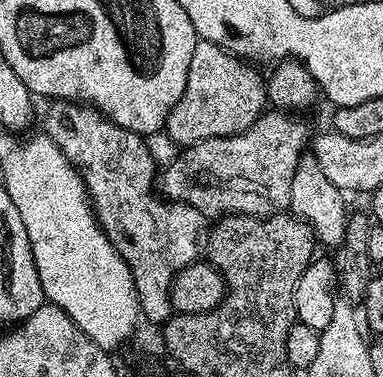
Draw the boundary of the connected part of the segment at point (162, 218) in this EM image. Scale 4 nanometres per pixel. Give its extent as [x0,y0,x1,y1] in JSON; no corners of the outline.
[45,100,208,323]

